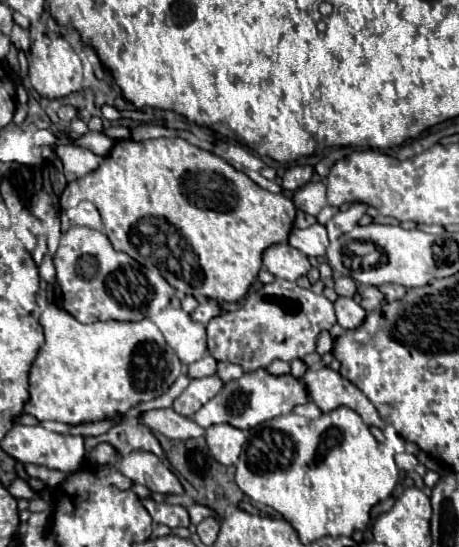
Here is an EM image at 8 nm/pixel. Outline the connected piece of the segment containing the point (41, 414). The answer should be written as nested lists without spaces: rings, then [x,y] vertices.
[[[57,305],[45,307],[39,325],[43,327],[45,343],[31,365],[29,401],[23,405],[23,411],[39,421],[51,419],[79,425],[127,413],[139,401],[163,395],[181,371],[179,357],[167,347],[161,331],[153,325],[149,329],[133,321],[97,321],[83,325]]]

